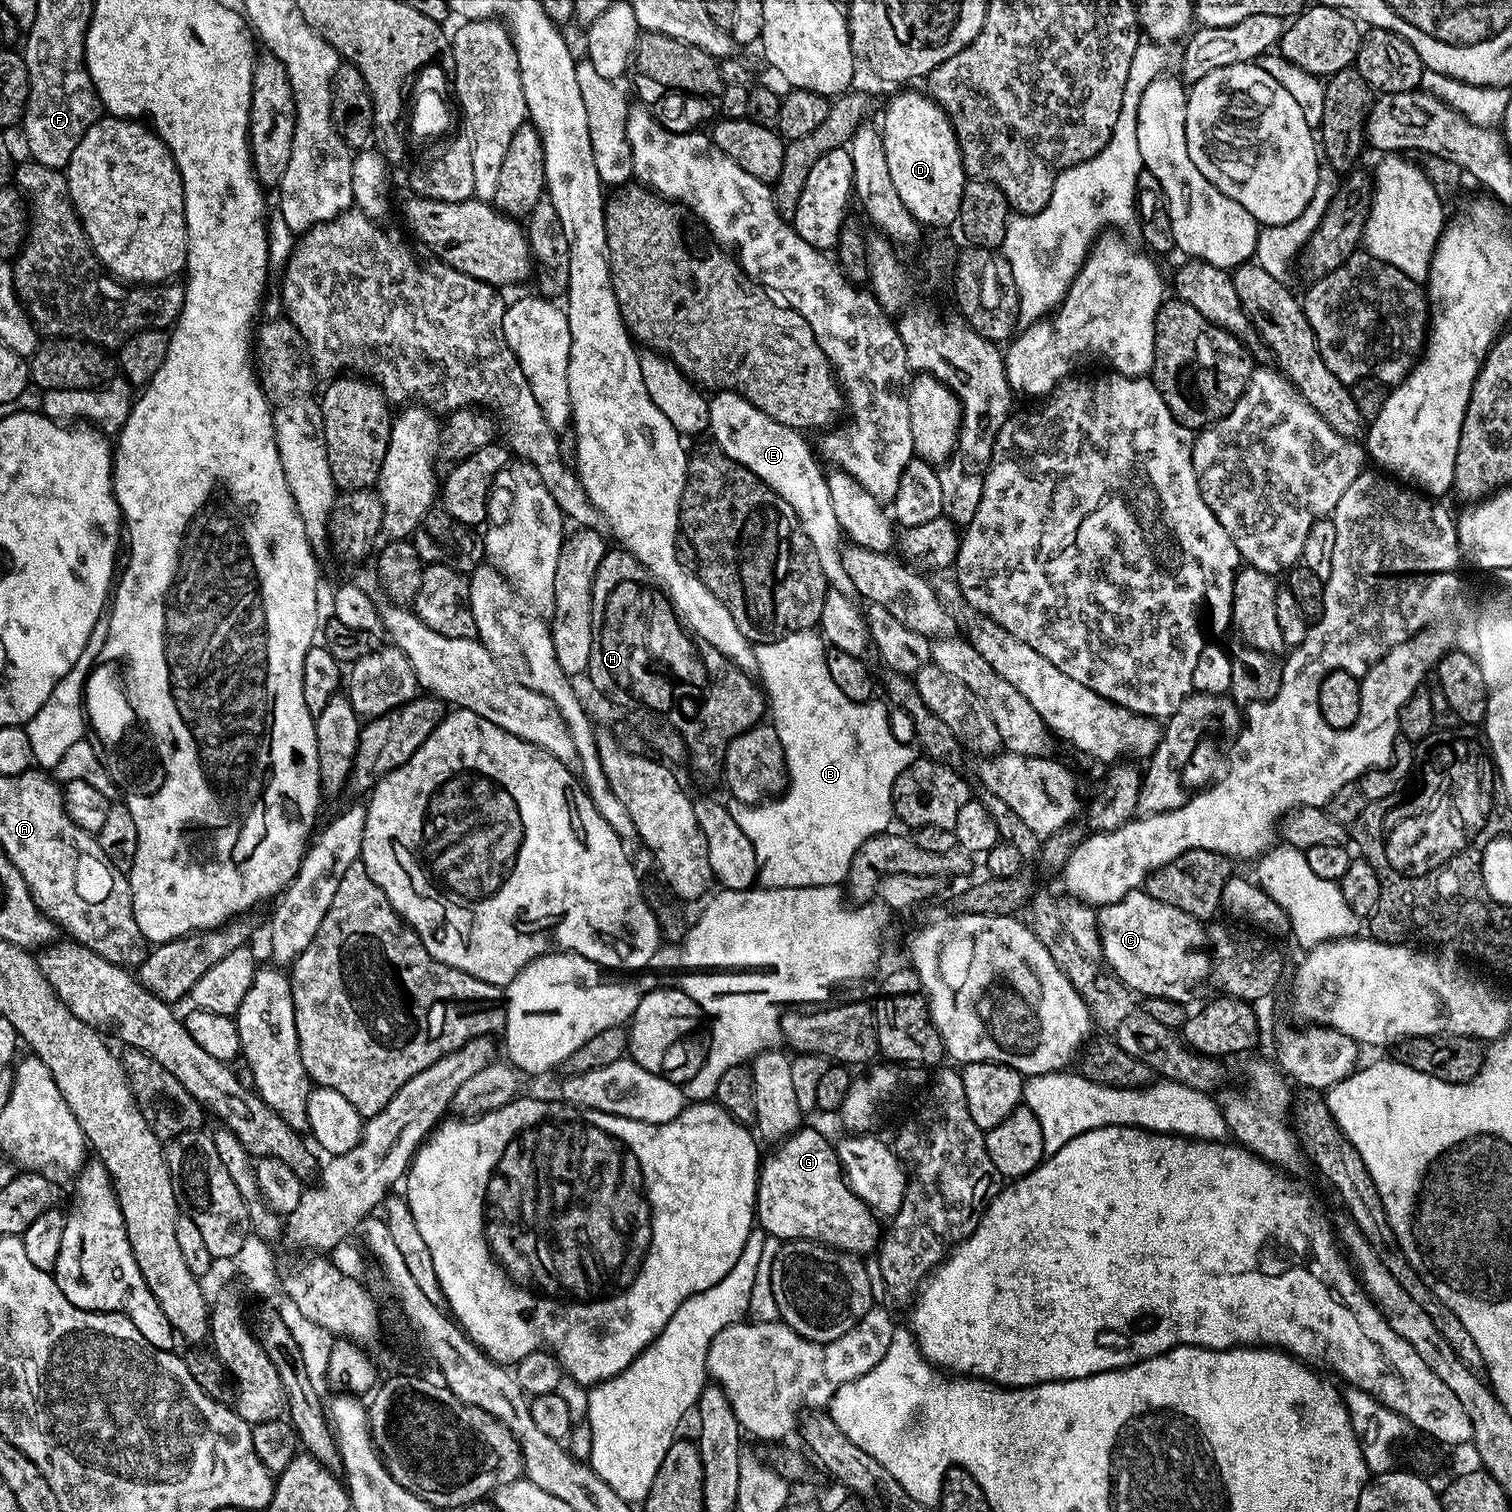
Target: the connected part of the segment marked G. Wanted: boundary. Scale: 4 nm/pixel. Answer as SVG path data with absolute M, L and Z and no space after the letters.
M801 1126L787 1140L783 1141L781 1148L784 1148L781 1152L772 1152L769 1156L767 1153L763 1157L760 1166L760 1179L756 1182L756 1220L759 1227L763 1228L767 1235L776 1236L782 1242L789 1240L819 1240L821 1244L838 1248L841 1252L851 1252L853 1254L865 1254L864 1252L875 1253L882 1239L882 1224L881 1228L879 1224L881 1221L878 1219L877 1213L868 1207L868 1203L857 1192L853 1192L852 1187L844 1179L844 1169L840 1167L840 1159L836 1153L836 1144L833 1141L828 1141L818 1129Z

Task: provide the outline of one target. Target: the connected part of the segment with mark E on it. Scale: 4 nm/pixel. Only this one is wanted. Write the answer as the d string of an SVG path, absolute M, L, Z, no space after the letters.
M717 391L709 403L709 429L714 434L715 445L725 456L741 467L748 468L791 506L799 520L800 530L810 539L829 585L837 592L851 593L853 586L850 574L846 574L844 569L842 555L846 542L832 505L827 473L825 469L822 470L821 461L813 447L811 450L804 440L805 435L797 429L775 422L774 418L758 410L748 399L736 392Z

